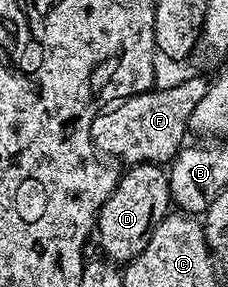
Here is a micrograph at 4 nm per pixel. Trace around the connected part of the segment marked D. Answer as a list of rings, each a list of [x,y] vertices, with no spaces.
[[[136,164],[119,175],[108,202],[98,215],[96,236],[102,239],[101,255],[111,262],[135,260],[152,239],[152,230],[171,211],[170,178],[165,167],[156,164]]]

